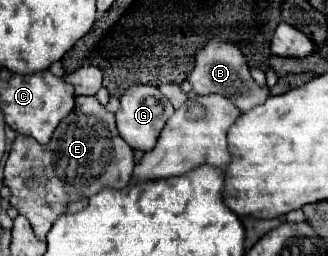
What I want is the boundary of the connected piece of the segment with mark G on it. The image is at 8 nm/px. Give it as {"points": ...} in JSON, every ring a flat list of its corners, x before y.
{"points":[[138,84,138,86,130,86,122,98,120,98,120,110,116,112,116,126,120,136,132,146,138,148,142,152,148,152,154,148,160,130,164,128,166,120,172,116,174,108,170,104,170,100,156,88,150,84]]}

